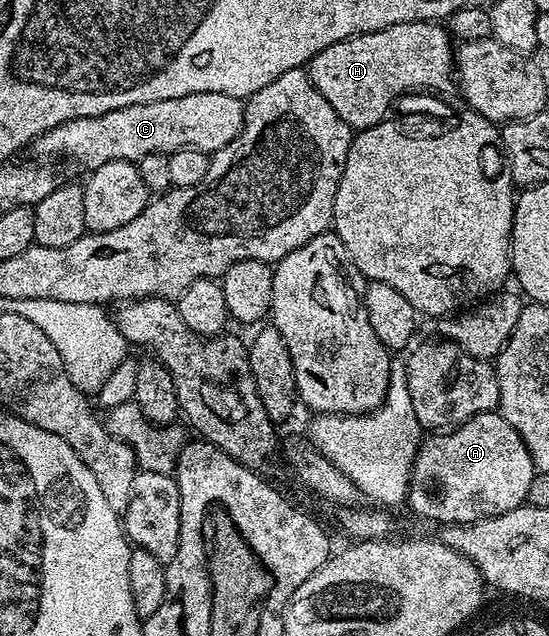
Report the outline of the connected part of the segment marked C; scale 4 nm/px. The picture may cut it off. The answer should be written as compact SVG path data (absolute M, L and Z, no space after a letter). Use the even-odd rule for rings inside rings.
M199 92L188 94L175 100L155 100L151 104L131 104L127 108L119 108L115 112L103 112L103 116L94 118L80 118L59 124L43 136L34 138L31 150L41 160L58 160L57 158L70 158L81 166L86 166L86 171L92 172L111 160L123 160L136 164L143 156L152 154L171 155L176 150L191 147L192 150L202 150L204 154L212 156L219 148L231 144L235 136L243 128L245 119L245 102L235 96L227 96L223 92Z

